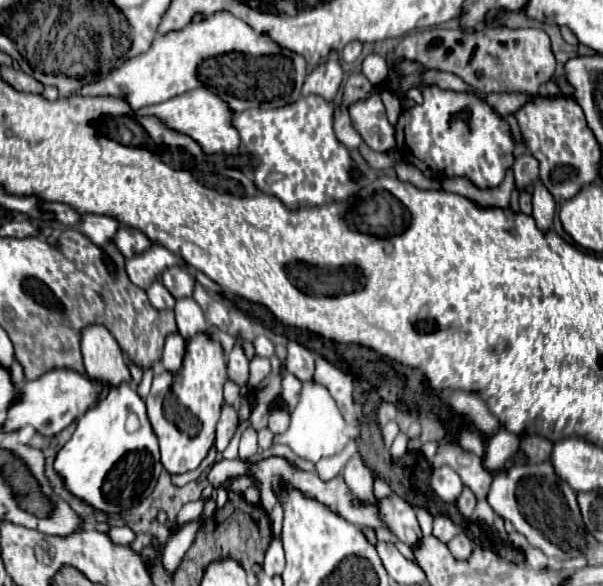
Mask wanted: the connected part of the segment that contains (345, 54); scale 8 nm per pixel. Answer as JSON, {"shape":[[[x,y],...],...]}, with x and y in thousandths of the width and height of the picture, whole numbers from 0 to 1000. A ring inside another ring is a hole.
{"shape":[[[594,70],[577,73],[577,77],[570,80],[570,87],[567,87],[567,101],[570,101],[574,108],[584,108],[584,104],[597,94],[597,87],[600,87],[600,73],[594,73]]]}

